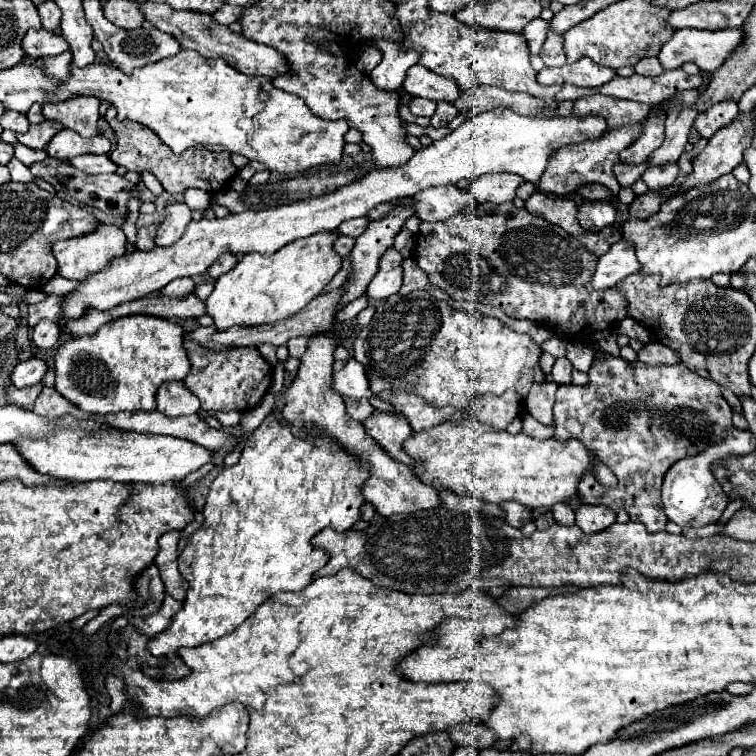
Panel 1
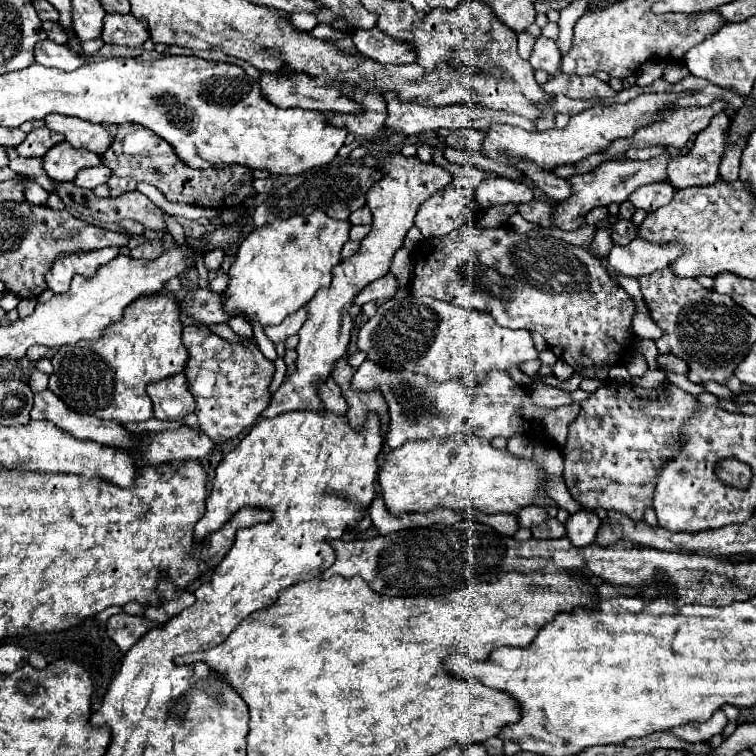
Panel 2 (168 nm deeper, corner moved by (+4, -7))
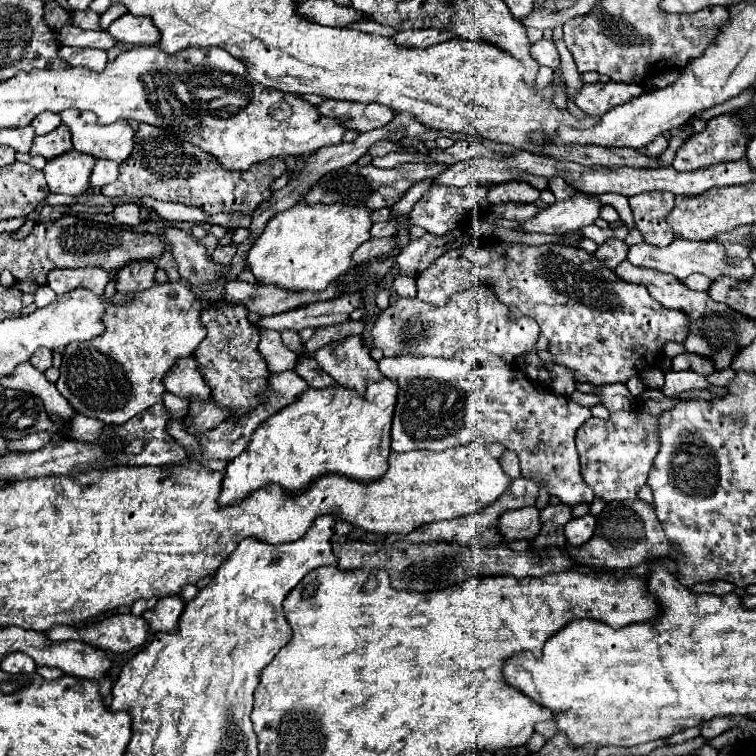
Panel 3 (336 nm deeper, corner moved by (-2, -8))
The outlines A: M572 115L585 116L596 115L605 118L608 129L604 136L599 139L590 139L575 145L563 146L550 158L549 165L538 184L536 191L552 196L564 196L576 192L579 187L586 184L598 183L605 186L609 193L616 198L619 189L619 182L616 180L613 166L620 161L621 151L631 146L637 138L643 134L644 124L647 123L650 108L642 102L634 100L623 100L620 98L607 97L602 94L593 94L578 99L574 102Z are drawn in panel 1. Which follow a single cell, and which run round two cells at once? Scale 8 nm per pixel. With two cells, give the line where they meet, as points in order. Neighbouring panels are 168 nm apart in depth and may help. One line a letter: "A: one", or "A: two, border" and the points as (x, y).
A: two, border (647, 117), (645, 116), (638, 121), (627, 122), (620, 126), (613, 126), (609, 130)

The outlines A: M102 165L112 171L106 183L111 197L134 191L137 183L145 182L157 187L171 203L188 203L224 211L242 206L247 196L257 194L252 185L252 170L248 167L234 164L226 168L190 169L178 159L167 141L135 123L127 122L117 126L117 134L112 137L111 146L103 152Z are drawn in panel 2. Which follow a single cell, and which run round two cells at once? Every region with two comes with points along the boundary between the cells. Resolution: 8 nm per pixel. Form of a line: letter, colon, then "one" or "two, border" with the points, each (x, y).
A: one

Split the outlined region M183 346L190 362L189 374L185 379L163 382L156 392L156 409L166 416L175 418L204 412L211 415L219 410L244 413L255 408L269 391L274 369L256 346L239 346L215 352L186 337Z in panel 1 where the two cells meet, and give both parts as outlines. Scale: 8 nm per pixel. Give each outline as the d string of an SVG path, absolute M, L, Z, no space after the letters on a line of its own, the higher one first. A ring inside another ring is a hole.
M186 337L183 346L190 362L190 372L182 382L200 401L201 413L211 415L219 410L225 413L232 410L244 413L255 408L269 391L274 369L256 346L239 346L215 352Z
M182 379L160 384L156 392L156 409L171 418L201 414L200 401L188 390Z

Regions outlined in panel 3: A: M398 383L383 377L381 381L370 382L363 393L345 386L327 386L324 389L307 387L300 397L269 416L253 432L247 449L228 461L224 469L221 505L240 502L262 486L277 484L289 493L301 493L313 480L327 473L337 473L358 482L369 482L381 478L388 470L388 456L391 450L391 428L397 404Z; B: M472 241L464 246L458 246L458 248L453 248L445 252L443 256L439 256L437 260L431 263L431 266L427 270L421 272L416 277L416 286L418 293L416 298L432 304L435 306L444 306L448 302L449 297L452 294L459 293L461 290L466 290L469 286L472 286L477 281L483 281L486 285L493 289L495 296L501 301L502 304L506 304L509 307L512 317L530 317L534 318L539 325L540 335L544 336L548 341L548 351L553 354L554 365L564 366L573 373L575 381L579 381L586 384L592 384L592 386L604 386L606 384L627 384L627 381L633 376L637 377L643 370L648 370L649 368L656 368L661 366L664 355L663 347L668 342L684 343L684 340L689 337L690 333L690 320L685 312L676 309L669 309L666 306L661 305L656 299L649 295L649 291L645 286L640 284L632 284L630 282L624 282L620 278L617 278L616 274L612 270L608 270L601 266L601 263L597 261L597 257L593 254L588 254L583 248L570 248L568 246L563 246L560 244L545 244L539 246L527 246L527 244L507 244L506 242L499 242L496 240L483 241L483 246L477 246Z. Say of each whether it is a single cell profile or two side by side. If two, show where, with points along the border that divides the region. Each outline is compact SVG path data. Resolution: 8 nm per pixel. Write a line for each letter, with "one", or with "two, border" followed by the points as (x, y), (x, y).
A: one
B: one

